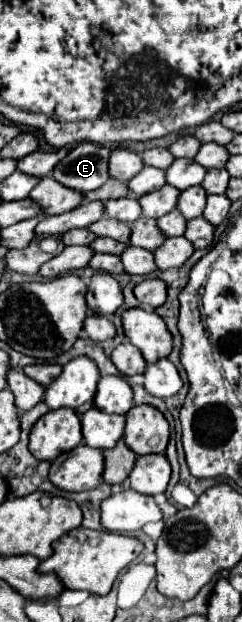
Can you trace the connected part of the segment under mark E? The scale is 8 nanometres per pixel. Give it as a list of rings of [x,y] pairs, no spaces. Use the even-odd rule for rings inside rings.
[[[82,142],[78,144],[60,164],[54,168],[54,178],[74,190],[80,192],[90,192],[100,188],[108,178],[108,158],[110,158],[110,148],[92,144],[92,142]]]

